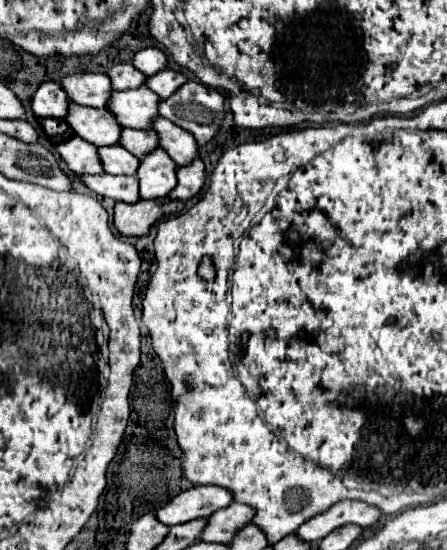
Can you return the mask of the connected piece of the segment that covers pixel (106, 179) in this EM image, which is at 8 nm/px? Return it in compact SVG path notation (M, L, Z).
M96 174L96 176L82 176L82 180L100 196L108 196L120 202L138 202L140 190L138 190L138 178L134 176L112 176L112 174Z

